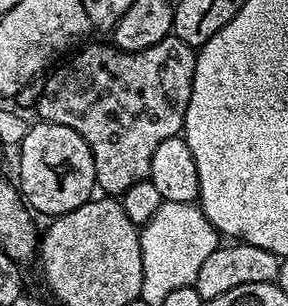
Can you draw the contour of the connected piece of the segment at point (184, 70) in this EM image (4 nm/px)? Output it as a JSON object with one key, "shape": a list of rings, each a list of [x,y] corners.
{"shape":[[[175,37],[158,41],[158,45],[150,45],[150,49],[141,51],[117,51],[115,46],[105,43],[81,46],[71,56],[72,63],[45,78],[38,112],[43,122],[66,125],[66,129],[74,129],[74,133],[86,141],[94,157],[97,188],[105,196],[120,197],[130,185],[138,185],[148,177],[154,149],[158,149],[162,141],[183,132],[194,85],[196,51]]]}

